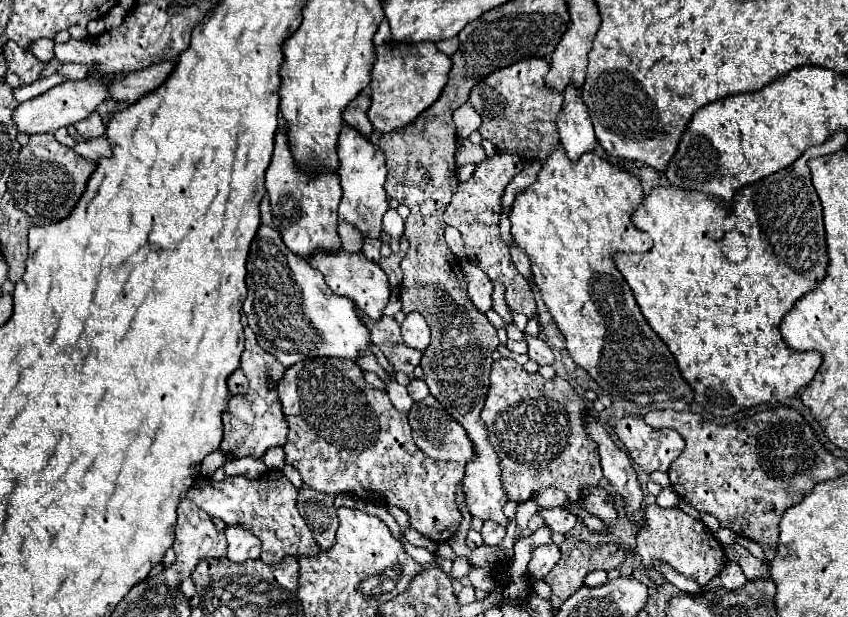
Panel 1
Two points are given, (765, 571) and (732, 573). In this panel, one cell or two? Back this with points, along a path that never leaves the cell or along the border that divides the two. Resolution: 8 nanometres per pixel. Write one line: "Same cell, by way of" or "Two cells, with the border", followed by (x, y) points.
Two cells, with the border (728, 561), (735, 560), (737, 563), (739, 563), (739, 565), (741, 565), (741, 567), (743, 568), (743, 573), (747, 576), (747, 579), (750, 580)

